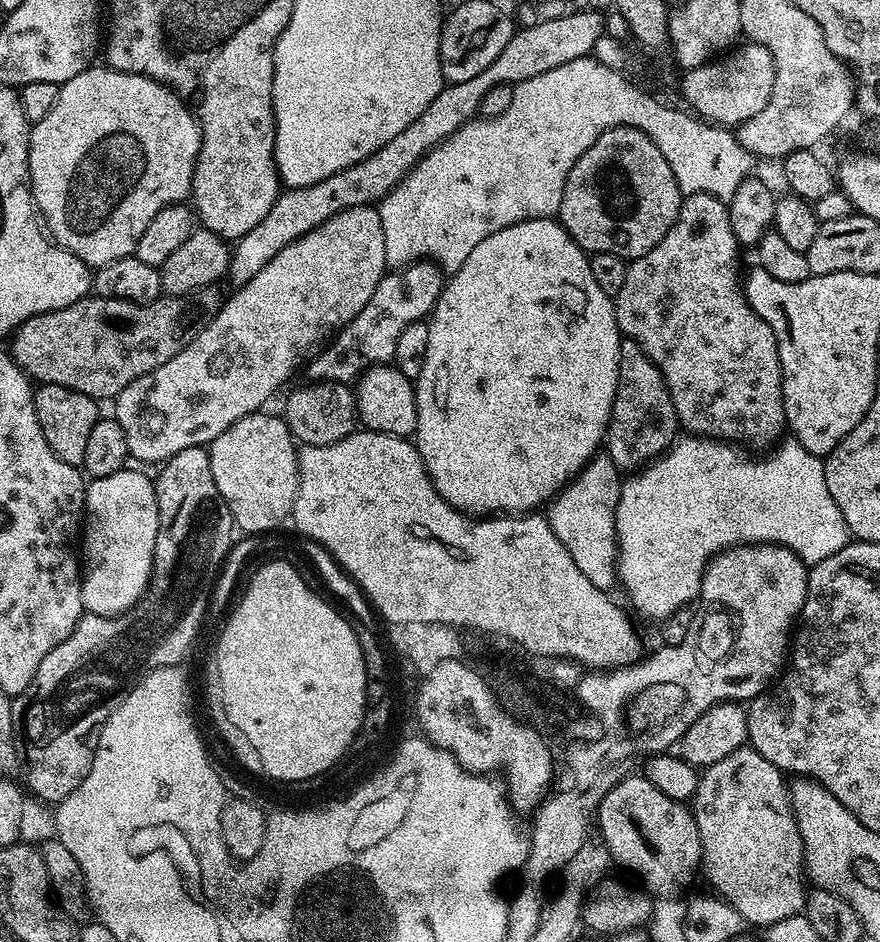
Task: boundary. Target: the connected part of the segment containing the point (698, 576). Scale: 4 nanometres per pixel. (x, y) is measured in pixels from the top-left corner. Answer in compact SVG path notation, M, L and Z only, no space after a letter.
M684 434L663 456L658 456L655 460L645 463L643 467L629 475L633 475L629 480L627 477L621 483L620 497L616 507L616 542L618 545L616 574L619 587L621 589L624 587L632 595L633 609L631 608L631 611L633 613L636 611L638 615L649 616L652 620L664 620L667 616L674 615L679 608L686 607L688 603L691 605L699 597L702 578L704 571L708 569L709 559L719 552L725 552L727 548L735 548L737 544L781 544L783 548L789 548L794 555L799 556L808 566L830 558L830 554L838 554L838 550L842 550L849 544L850 533L842 518L842 510L838 510L834 498L830 498L830 490L826 490L826 474L821 457L810 454L810 450L806 450L806 446L802 446L794 438L777 443L767 453L769 456L765 460L751 460L750 457L743 456L740 452L743 451L739 447L723 440L709 440L703 436Z

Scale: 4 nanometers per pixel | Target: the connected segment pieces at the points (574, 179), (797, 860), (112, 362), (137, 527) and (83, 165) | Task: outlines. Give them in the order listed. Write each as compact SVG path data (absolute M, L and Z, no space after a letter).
M618 126L603 132L574 162L562 190L558 219L583 252L618 254L629 262L642 258L680 217L682 193L666 154L637 128Z
M751 746L734 750L734 754L726 754L722 762L703 769L696 787L694 815L700 835L703 875L708 875L709 882L716 887L715 895L732 906L749 925L767 926L804 911L804 847L788 789L785 773L766 762Z
M210 287L190 296L162 294L149 304L89 294L62 310L43 312L21 324L10 337L10 355L33 381L66 386L103 402L182 351L216 315L222 303L216 291Z
M126 466L118 470L118 474L106 474L106 478L97 480L89 479L84 489L84 514L82 517L82 579L80 589L82 590L82 606L85 613L93 612L99 616L116 616L120 612L125 612L128 608L133 608L142 598L142 594L148 589L148 579L152 573L152 559L154 558L154 546L158 542L158 502L156 501L156 489L153 481L148 480L148 476L139 467Z
M93 66L82 70L82 74L74 74L74 78L61 84L58 102L54 102L50 114L46 114L42 122L31 125L28 138L28 179L32 186L32 199L51 239L67 252L73 252L83 264L88 265L89 269L95 270L110 262L118 262L118 258L133 255L138 246L138 238L142 238L146 226L154 222L156 215L166 206L187 201L191 197L194 166L199 149L200 121L197 120L195 111L189 107L183 96L173 92L167 84L159 84L151 76L119 72L107 66L101 66L101 68Z

